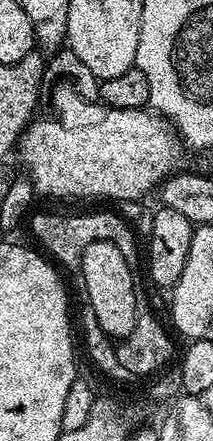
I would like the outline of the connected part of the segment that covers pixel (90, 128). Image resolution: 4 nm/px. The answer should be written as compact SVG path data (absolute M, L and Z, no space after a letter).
M80 101L77 104L80 123L37 118L28 124L18 144L18 152L28 166L26 175L41 196L53 195L56 199L140 199L147 191L155 192L177 170L176 158L180 151L172 140L174 131L159 114L148 109L114 109L99 101Z

